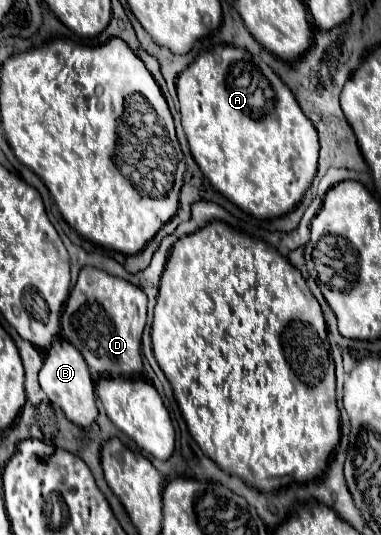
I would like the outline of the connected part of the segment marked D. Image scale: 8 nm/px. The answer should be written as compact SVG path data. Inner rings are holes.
M83 267L61 313L61 335L79 349L89 369L131 377L143 369L141 335L147 325L147 295L129 281L95 267Z

